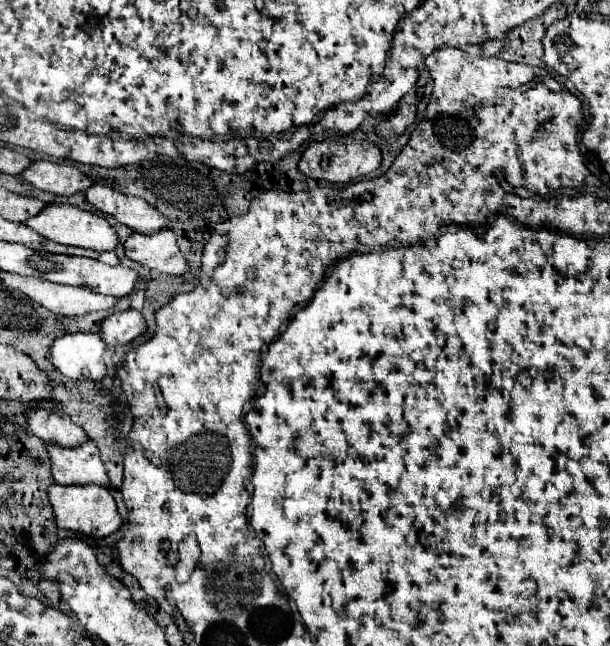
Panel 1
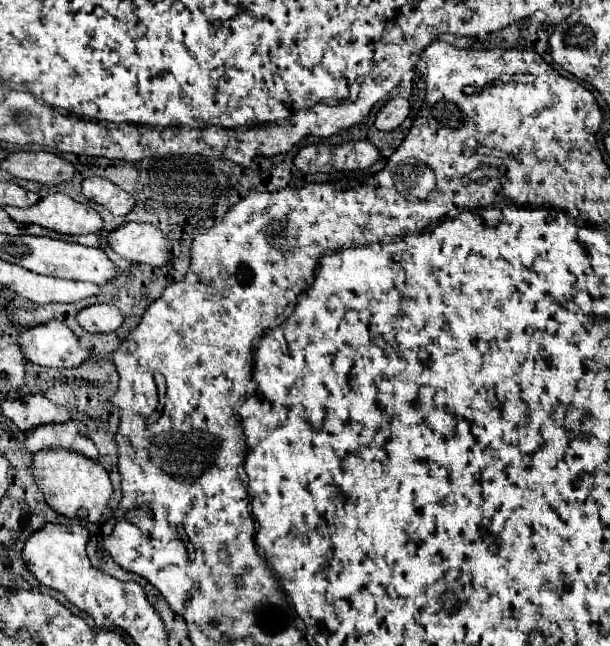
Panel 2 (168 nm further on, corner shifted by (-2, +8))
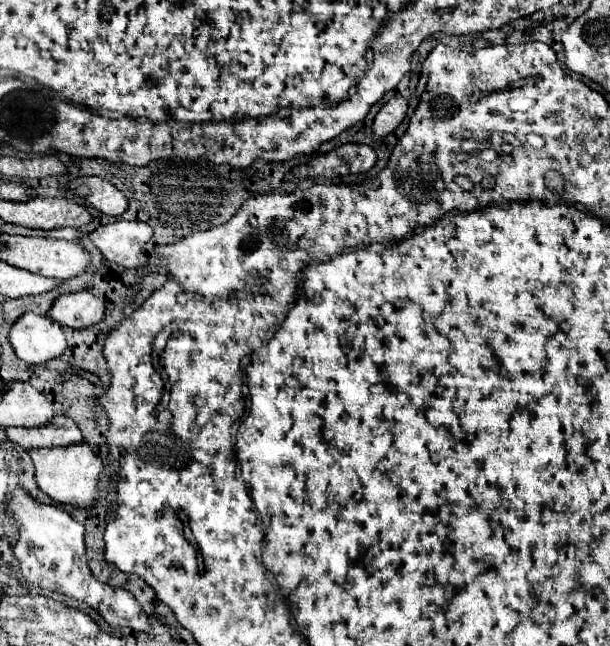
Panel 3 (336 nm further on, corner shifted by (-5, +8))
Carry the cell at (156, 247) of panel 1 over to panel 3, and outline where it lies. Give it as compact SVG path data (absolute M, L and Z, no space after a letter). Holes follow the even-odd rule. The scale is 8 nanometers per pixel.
M115 221L97 227L89 233L95 247L101 249L107 261L121 267L143 267L147 265L145 245L153 239L153 229L143 221Z

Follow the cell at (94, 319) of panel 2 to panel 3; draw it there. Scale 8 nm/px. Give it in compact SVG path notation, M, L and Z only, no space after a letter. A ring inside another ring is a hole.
M89 291L61 295L49 311L49 317L53 321L75 329L99 323L103 315L105 315L105 303L95 295L91 295Z

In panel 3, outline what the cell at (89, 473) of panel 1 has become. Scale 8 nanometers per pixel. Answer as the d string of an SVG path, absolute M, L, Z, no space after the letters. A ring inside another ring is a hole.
M57 415L49 425L45 427L7 427L5 429L9 439L17 445L21 445L25 451L35 447L61 447L61 445L77 445L83 443L85 437L79 431L77 423L71 417Z

